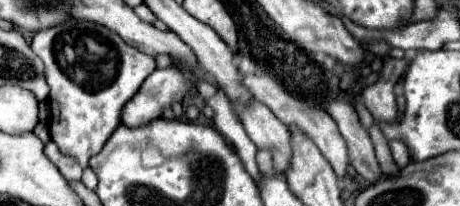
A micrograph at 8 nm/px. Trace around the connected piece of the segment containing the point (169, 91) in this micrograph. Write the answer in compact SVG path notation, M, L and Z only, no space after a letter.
M154 70L142 84L142 90L124 106L122 124L142 126L162 116L162 110L172 104L174 98L186 98L194 86L194 78L186 78L180 70Z

